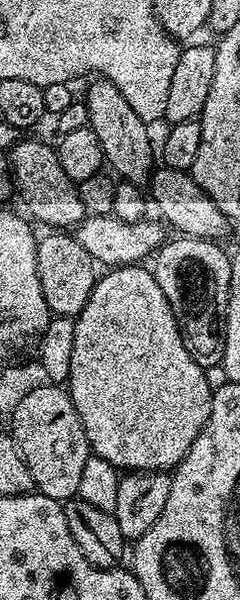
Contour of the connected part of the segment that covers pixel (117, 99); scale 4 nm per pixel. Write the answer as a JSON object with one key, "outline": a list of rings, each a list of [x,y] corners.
{"outline":[[[97,78],[92,82],[96,83],[89,85],[86,96],[88,126],[94,133],[98,133],[105,164],[109,168],[112,166],[111,170],[125,183],[147,184],[154,170],[154,143],[152,147],[152,139],[148,136],[149,124],[142,117],[138,117],[134,109],[130,109],[130,101],[126,101],[126,97],[118,93],[118,89],[109,79]]]}

